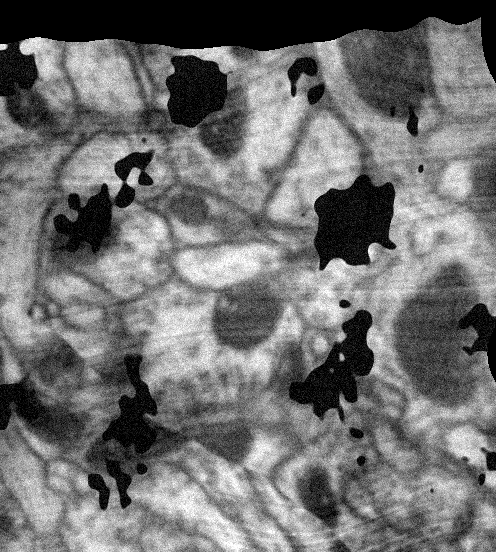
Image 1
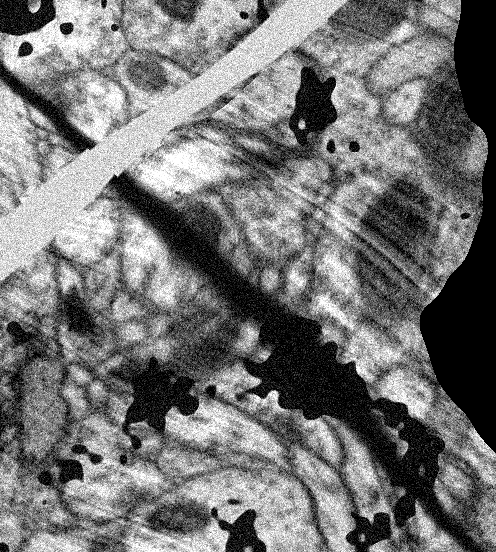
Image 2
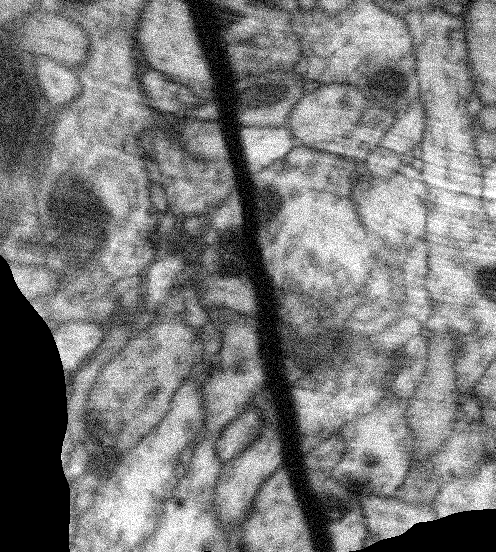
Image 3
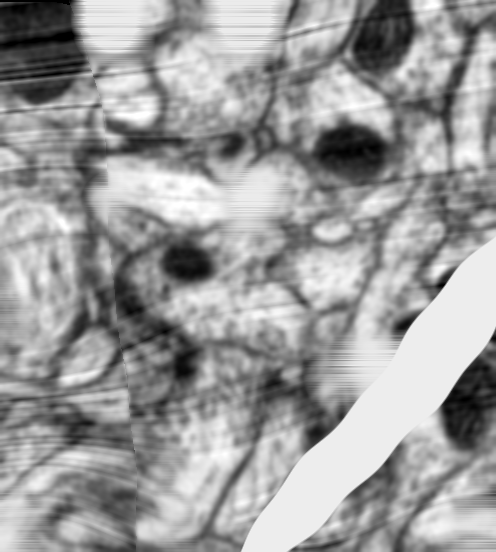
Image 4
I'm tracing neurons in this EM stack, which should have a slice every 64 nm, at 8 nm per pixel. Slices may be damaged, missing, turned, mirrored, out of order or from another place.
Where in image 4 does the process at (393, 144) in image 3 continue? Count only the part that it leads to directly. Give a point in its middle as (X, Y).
(393, 198)

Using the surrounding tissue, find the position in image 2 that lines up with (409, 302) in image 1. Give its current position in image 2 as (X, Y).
(369, 212)

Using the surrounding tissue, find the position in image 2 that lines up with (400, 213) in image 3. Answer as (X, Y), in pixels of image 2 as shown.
(79, 240)

